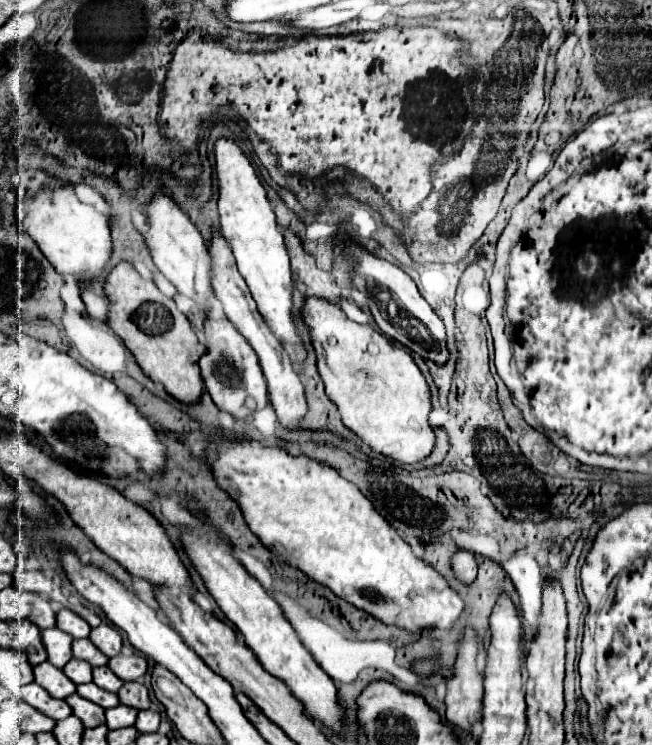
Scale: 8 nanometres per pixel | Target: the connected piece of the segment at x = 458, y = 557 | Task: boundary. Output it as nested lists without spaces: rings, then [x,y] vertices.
[[[458,548],[452,558],[450,558],[450,566],[452,566],[452,572],[454,576],[470,586],[474,580],[476,580],[476,560],[474,560],[474,552],[468,550],[468,548]]]

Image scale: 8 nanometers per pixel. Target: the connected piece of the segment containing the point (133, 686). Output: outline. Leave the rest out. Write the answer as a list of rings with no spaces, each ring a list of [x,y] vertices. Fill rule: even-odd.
[[[124,682],[124,686],[118,690],[118,698],[122,704],[138,710],[150,708],[150,696],[142,682]]]

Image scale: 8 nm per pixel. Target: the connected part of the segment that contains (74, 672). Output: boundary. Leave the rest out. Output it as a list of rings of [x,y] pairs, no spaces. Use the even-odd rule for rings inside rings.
[[[72,658],[62,670],[64,670],[64,674],[66,674],[74,684],[92,682],[92,666],[90,666],[86,660]]]

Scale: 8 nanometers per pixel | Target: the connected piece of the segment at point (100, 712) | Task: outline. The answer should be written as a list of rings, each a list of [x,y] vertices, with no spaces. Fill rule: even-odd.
[[[72,694],[66,698],[66,702],[70,704],[74,716],[78,716],[84,724],[84,728],[96,728],[96,726],[102,726],[104,724],[104,708],[98,706],[98,704],[92,704],[90,700],[78,696],[78,694]]]

